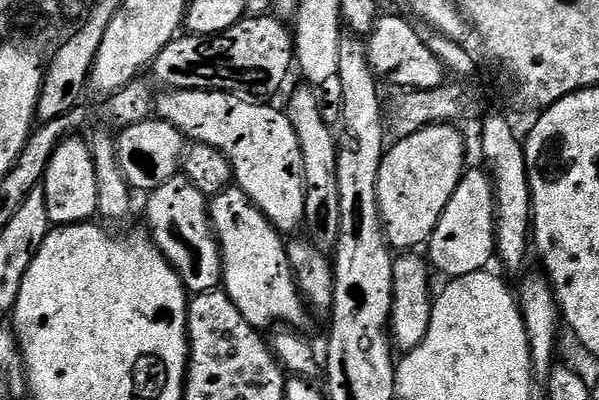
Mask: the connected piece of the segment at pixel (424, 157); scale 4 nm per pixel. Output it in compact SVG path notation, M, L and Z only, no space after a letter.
M452 124L423 127L405 138L393 141L387 147L376 180L376 204L380 209L380 225L389 247L396 252L408 252L427 243L433 228L438 224L454 188L459 184L466 169L464 142Z

